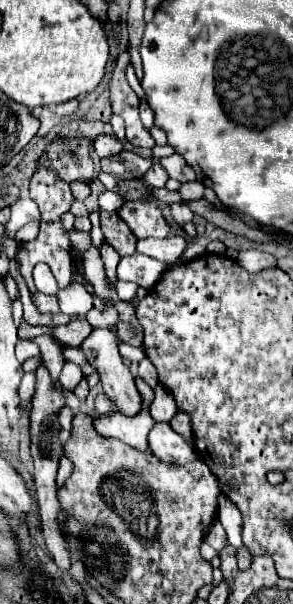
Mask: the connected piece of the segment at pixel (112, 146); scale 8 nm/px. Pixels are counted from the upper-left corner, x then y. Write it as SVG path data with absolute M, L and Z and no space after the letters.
M99 136L99 138L95 138L93 148L99 154L99 158L107 158L107 156L119 154L123 150L123 144L113 136Z

